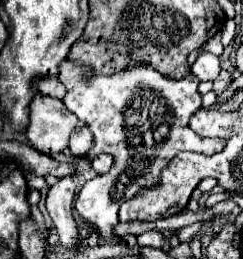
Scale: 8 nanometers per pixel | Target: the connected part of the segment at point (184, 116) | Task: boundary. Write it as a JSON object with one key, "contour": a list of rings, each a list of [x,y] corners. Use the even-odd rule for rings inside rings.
{"contour":[[[65,59],[63,65],[59,65],[57,79],[67,87],[63,97],[65,107],[75,113],[95,135],[95,145],[86,160],[91,162],[97,153],[113,155],[113,167],[107,173],[87,181],[75,199],[75,211],[89,221],[103,239],[113,237],[113,227],[119,223],[119,205],[135,197],[141,189],[153,189],[159,185],[161,171],[179,151],[211,155],[219,153],[225,145],[225,139],[221,137],[207,139],[189,129],[189,117],[201,107],[201,95],[197,91],[199,79],[193,73],[183,79],[173,79],[139,61],[115,75],[105,77],[93,75],[87,65]],[[125,115],[131,115],[131,141],[127,135]]]}

